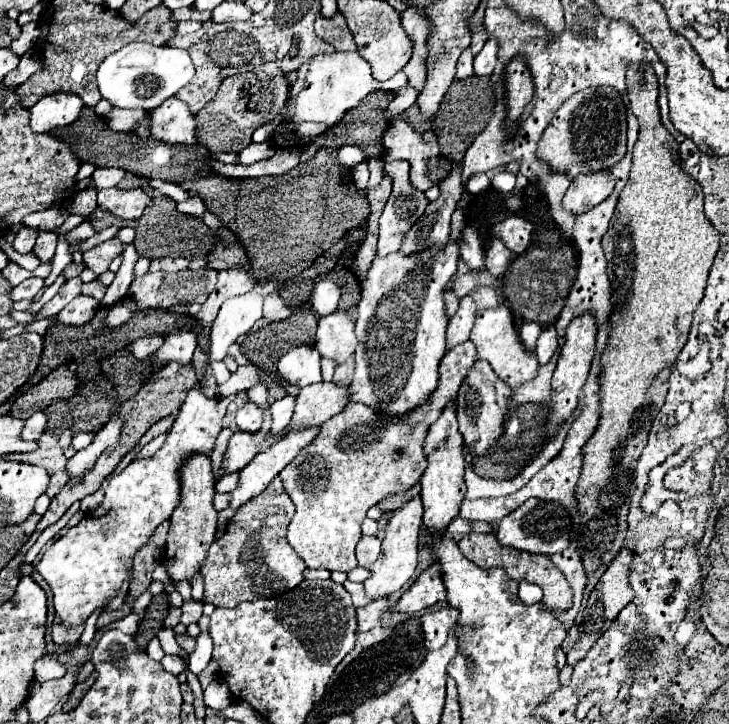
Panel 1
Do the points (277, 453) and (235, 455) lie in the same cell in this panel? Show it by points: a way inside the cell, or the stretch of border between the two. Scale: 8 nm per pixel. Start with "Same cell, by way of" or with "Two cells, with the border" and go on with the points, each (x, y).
Two cells, with the border (240, 471), (253, 460), (253, 457), (263, 452), (263, 449), (281, 440), (281, 437), (284, 437), (285, 433), (287, 433), (287, 429)

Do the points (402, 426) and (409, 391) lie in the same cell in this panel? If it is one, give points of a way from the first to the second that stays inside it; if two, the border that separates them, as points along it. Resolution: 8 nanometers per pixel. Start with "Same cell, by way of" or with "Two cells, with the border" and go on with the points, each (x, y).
Two cells, with the border (385, 413), (398, 417), (411, 412), (414, 408), (419, 408), (427, 401)

